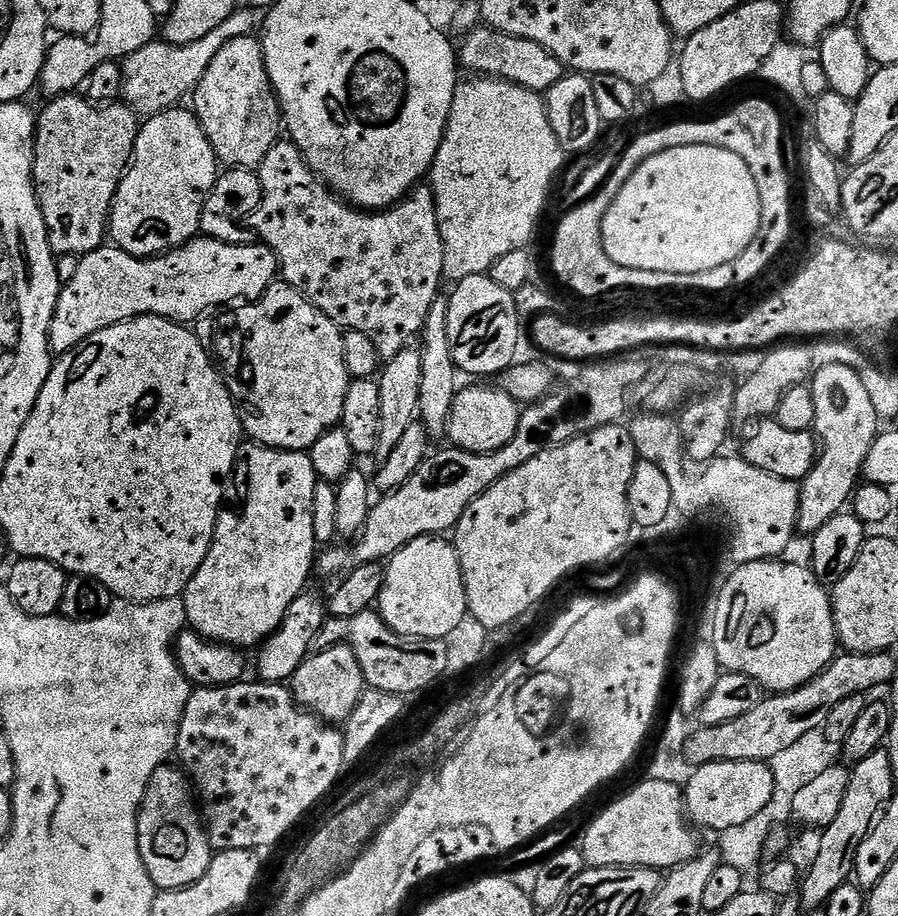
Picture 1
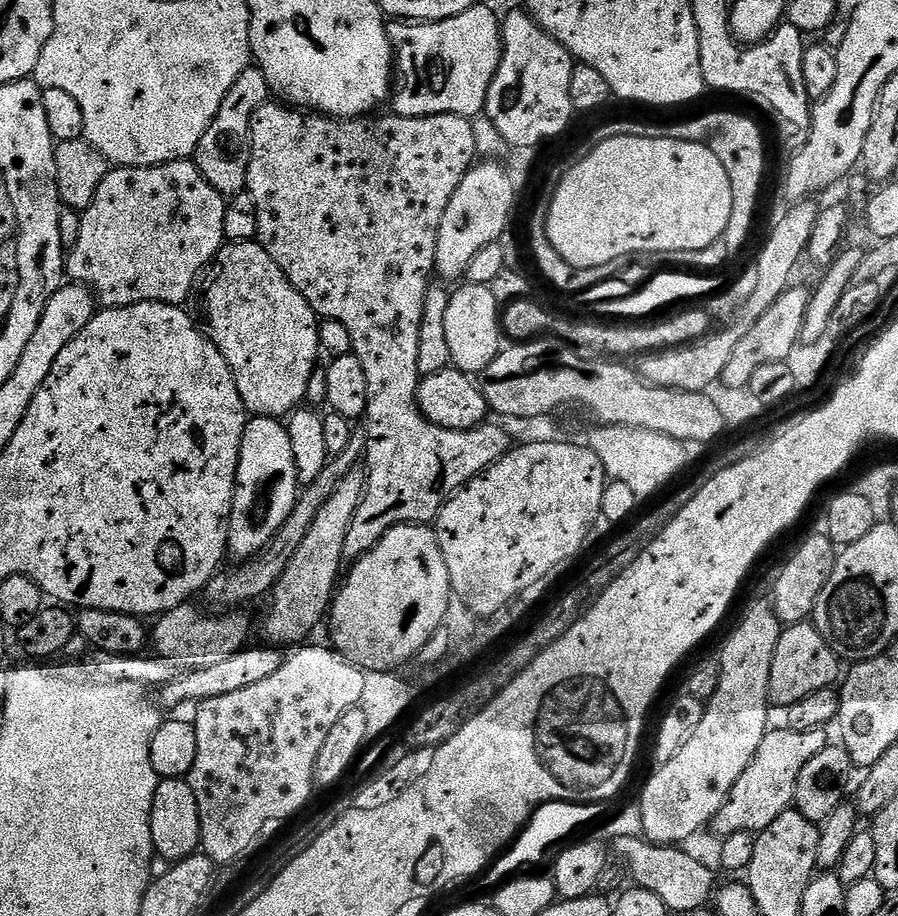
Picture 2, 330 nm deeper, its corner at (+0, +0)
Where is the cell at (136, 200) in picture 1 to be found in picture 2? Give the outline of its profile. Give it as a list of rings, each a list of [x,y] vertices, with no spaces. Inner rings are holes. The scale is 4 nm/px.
[[[191,159],[149,168],[113,167],[108,176],[102,178],[94,202],[90,202],[80,217],[78,242],[66,252],[67,279],[83,284],[104,308],[125,308],[135,304],[183,305],[191,297],[204,267],[226,243],[225,207],[225,197],[206,182]]]

